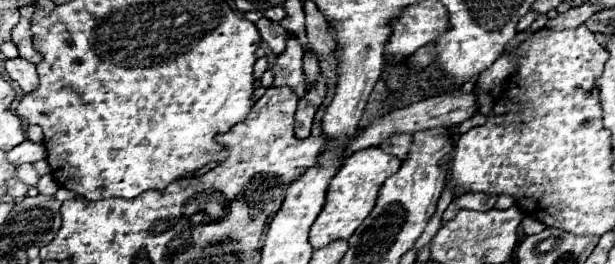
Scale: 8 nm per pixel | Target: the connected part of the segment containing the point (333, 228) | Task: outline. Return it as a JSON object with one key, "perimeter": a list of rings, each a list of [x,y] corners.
{"perimeter":[[[372,146],[368,150],[358,150],[356,154],[348,156],[340,168],[340,172],[332,178],[330,190],[326,194],[326,204],[316,218],[312,230],[310,230],[310,244],[312,248],[324,248],[334,240],[348,240],[354,230],[360,226],[360,222],[372,212],[376,204],[376,196],[380,190],[380,184],[400,168],[400,160],[392,154],[386,154],[382,148]]]}

